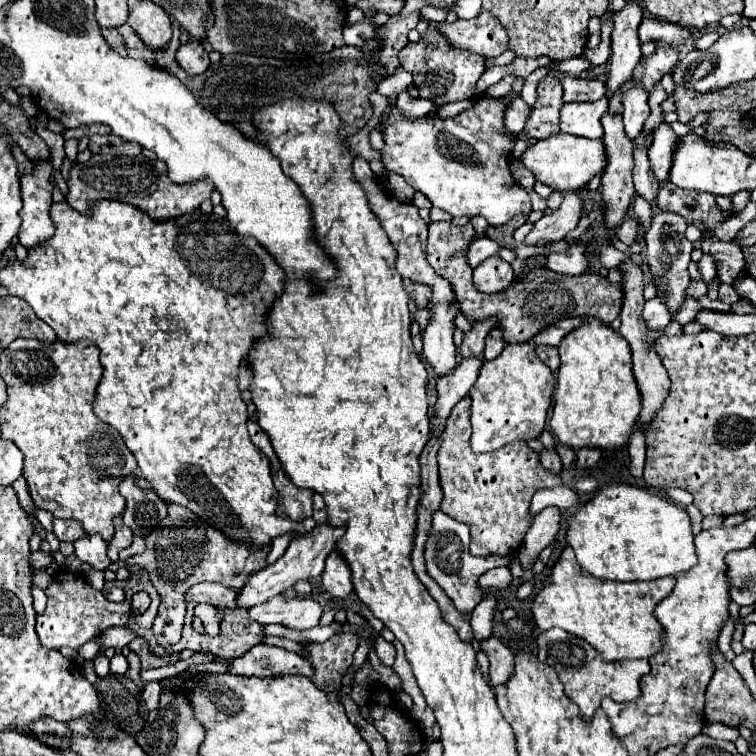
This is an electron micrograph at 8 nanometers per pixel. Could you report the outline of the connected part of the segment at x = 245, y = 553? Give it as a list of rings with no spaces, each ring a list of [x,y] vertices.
[[[169,506],[167,518],[145,538],[145,544],[147,550],[139,556],[131,556],[129,564],[139,564],[141,568],[145,568],[149,580],[161,594],[159,614],[153,622],[153,632],[161,646],[171,646],[181,638],[185,616],[183,594],[187,592],[189,586],[197,582],[219,582],[225,584],[227,588],[239,590],[253,572],[267,566],[265,558],[271,550],[267,546],[263,550],[251,552],[245,546],[231,542],[227,536],[207,526],[197,514],[193,514],[183,506]]]

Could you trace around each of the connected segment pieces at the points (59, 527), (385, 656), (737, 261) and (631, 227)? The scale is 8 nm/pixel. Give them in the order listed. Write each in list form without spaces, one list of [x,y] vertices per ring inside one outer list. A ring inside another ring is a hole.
[[[55,518],[53,520],[53,532],[61,542],[75,542],[77,538],[85,536],[85,530],[81,528],[81,524],[77,520]]]
[[[377,638],[377,656],[379,656],[379,660],[385,666],[393,666],[393,662],[395,662],[395,648],[393,648],[393,644],[383,640],[383,638]]]
[[[703,236],[701,238],[701,250],[709,254],[717,264],[717,278],[725,284],[733,284],[741,278],[745,260],[741,248],[731,240],[723,242],[717,236]]]
[[[625,218],[623,224],[621,224],[619,230],[617,230],[617,238],[619,238],[623,244],[631,246],[633,240],[637,240],[637,236],[639,236],[639,222],[637,222],[635,218]]]

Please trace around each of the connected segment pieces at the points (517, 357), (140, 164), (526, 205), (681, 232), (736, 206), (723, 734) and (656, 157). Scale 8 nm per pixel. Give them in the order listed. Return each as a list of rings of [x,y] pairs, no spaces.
[[[509,344],[495,360],[485,360],[479,370],[477,382],[469,390],[469,396],[473,400],[473,408],[471,408],[471,424],[473,424],[471,448],[473,448],[473,452],[485,454],[485,452],[499,450],[505,444],[511,444],[517,440],[529,442],[529,440],[539,438],[541,432],[545,430],[547,410],[551,406],[551,396],[553,396],[553,386],[555,386],[555,378],[553,378],[551,368],[539,360],[539,356],[535,354],[535,348],[531,344]]]
[[[95,154],[85,164],[73,164],[69,172],[69,194],[65,196],[67,204],[81,214],[89,214],[91,204],[99,200],[117,200],[139,210],[147,212],[155,220],[177,218],[199,208],[201,202],[211,198],[213,184],[209,180],[197,180],[191,184],[175,184],[167,176],[167,168],[161,160],[149,160],[145,156],[111,156]]]
[[[475,96],[473,106],[463,110],[461,114],[441,120],[441,118],[417,118],[407,120],[401,116],[397,108],[393,108],[385,128],[385,148],[383,164],[385,170],[401,174],[409,186],[421,190],[435,208],[449,212],[451,216],[485,216],[491,226],[507,224],[513,216],[531,212],[531,198],[527,190],[513,178],[509,170],[509,156],[515,146],[515,134],[505,126],[507,106],[499,98],[491,96]]]
[[[655,210],[651,228],[645,234],[645,262],[651,268],[651,274],[655,278],[655,284],[659,288],[659,298],[665,302],[669,312],[675,312],[679,304],[685,300],[685,288],[689,284],[689,272],[687,266],[691,262],[691,250],[693,244],[685,236],[685,218],[675,214],[675,212],[665,212],[665,210]]]
[[[737,192],[737,196],[729,196],[733,208],[731,210],[723,210],[725,214],[739,214],[751,200],[751,192]]]
[[[705,722],[701,734],[707,734],[707,736],[711,736],[711,738],[731,740],[731,742],[735,742],[735,740],[739,738],[739,732],[733,730],[731,726],[727,726],[727,724],[723,724],[723,722]]]
[[[667,124],[657,126],[653,134],[653,144],[649,148],[649,162],[659,182],[665,182],[669,176],[671,154],[675,150],[675,142],[677,142],[677,134]]]

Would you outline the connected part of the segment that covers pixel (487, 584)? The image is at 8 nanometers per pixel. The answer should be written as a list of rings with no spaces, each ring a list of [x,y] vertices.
[[[508,566],[496,567],[479,578],[478,586],[483,593],[488,590],[503,591],[508,587],[512,579],[512,573]]]

